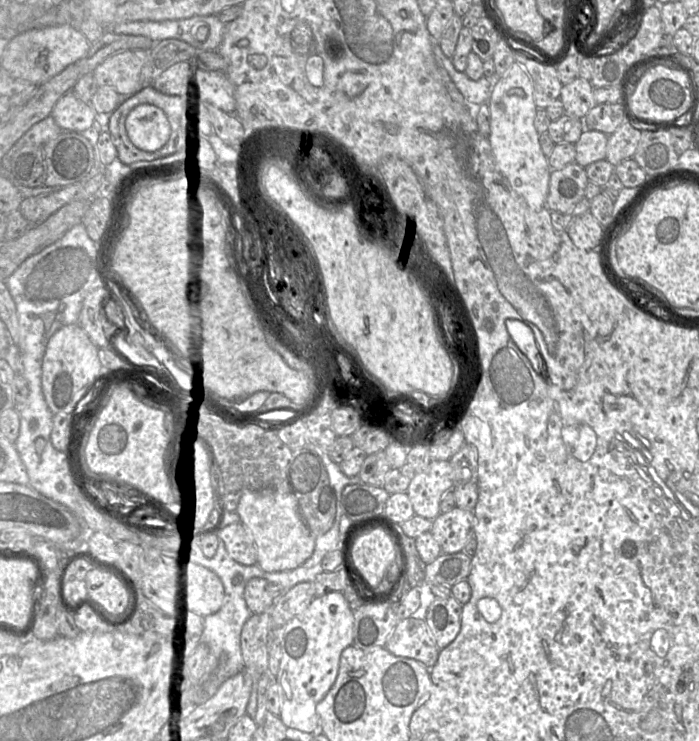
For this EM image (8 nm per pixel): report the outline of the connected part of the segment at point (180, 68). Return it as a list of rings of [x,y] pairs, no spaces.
[[[178,62],[161,73],[151,86],[167,96],[179,96],[192,86],[194,68],[189,62]]]

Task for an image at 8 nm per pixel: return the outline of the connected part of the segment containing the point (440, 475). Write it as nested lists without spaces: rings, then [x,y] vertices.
[[[434,460],[426,469],[415,474],[410,480],[406,493],[412,503],[415,515],[419,515],[426,519],[435,519],[440,514],[439,504],[442,495],[453,488],[453,469],[450,461]]]

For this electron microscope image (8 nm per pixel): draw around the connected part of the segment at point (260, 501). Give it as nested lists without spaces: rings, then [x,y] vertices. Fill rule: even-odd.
[[[274,490],[244,492],[237,510],[241,523],[251,532],[257,551],[257,564],[265,572],[293,570],[313,554],[315,536],[304,522],[296,497]]]

